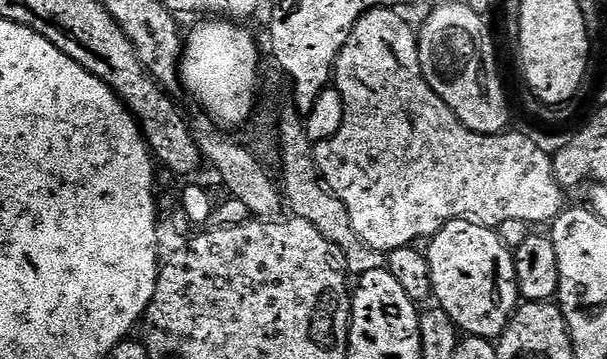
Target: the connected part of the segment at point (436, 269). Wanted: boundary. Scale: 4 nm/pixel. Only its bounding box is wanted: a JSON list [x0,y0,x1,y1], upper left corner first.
[424,221,519,339]

